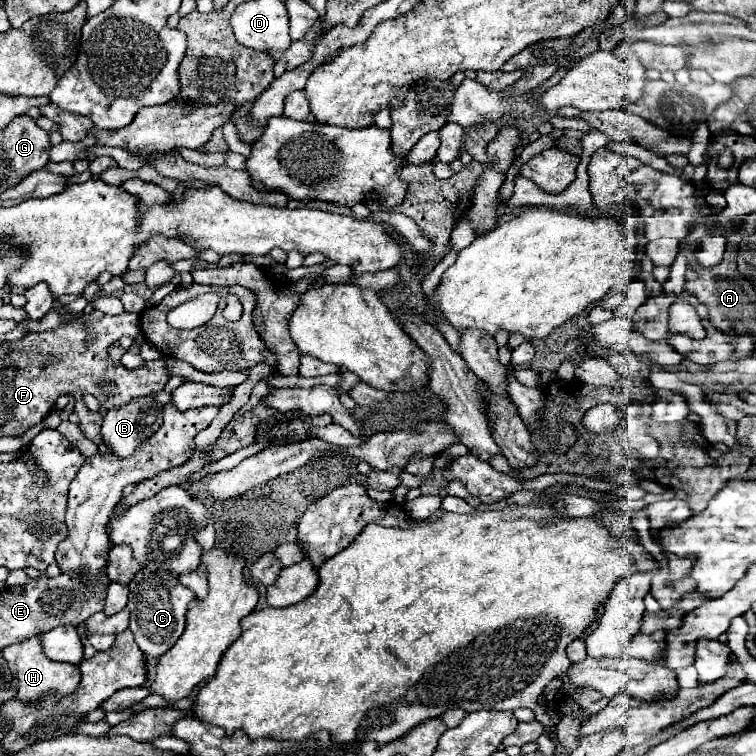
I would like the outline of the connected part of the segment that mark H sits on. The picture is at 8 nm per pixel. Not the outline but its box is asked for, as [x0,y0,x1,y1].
[2,636,80,704]

